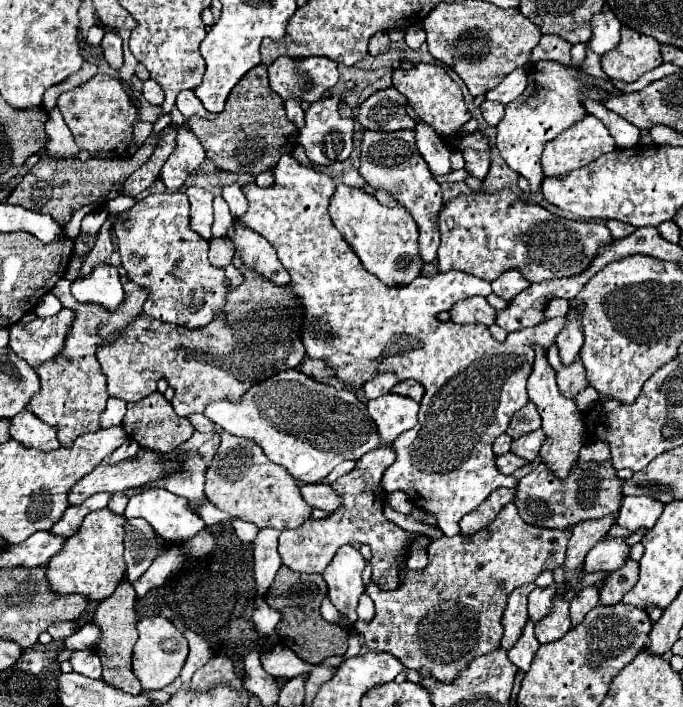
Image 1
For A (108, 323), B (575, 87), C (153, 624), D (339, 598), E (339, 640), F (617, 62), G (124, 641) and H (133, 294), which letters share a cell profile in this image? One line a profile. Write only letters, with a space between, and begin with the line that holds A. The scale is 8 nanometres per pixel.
A H
B
C
D
E
F
G

